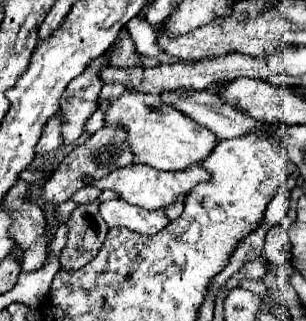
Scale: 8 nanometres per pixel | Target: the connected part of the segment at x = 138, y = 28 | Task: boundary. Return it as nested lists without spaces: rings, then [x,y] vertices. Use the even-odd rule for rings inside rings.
[[[132,19],[126,27],[128,27],[128,33],[132,35],[136,51],[140,55],[156,57],[160,63],[188,63],[188,61],[182,61],[182,59],[174,59],[172,55],[168,55],[168,53],[164,53],[156,47],[156,29],[148,21]]]

